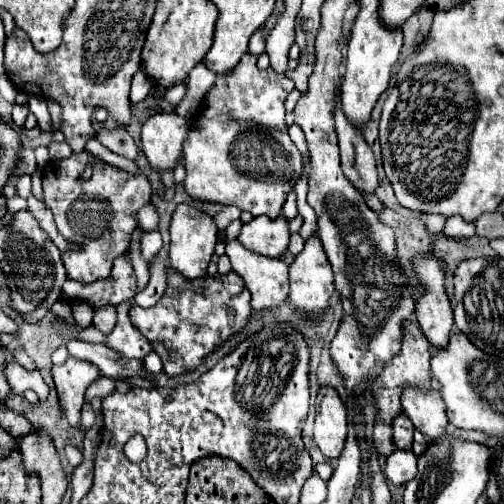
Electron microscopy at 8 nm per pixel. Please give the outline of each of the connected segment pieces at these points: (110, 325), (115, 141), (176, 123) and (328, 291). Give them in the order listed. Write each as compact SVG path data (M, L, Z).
M104 305L104 309L94 309L94 319L92 325L100 329L102 333L110 333L116 325L116 307Z
M102 127L102 129L98 131L96 139L98 139L104 147L108 147L112 153L116 153L116 155L128 157L128 159L132 159L132 161L138 159L140 149L138 149L138 145L134 143L134 139L128 135L126 129L104 129L104 127Z
M156 113L142 127L142 151L158 171L172 169L182 157L182 143L190 131L188 119L176 113Z
M312 235L290 265L290 303L294 305L294 309L300 309L316 317L328 307L328 299L332 297L332 293L334 293L332 267L328 265L328 257L324 253L324 247L318 241L318 235Z

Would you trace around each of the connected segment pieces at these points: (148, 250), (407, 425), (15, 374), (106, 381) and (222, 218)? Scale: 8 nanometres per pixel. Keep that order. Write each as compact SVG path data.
M146 231L142 235L142 241L140 241L140 255L146 263L150 263L156 253L162 249L162 235L160 231Z
M400 413L392 419L392 439L398 449L412 449L412 433L414 425L406 415Z
M10 361L6 365L6 377L8 377L8 383L12 385L12 389L32 389L32 391L38 393L40 401L48 399L48 391L50 389L48 389L48 385L42 379L40 369L28 371L22 365L18 365L16 361Z
M98 377L90 387L88 387L88 391L86 391L86 403L90 403L94 397L100 397L100 399L104 399L104 397L108 397L108 395L112 395L114 391L116 391L116 383L118 383L120 379L112 379L112 377Z
M224 207L218 215L214 215L214 219L218 223L218 229L224 231L228 227L228 223L234 221L234 219L240 219L240 215L242 215L240 209L236 209L236 207Z

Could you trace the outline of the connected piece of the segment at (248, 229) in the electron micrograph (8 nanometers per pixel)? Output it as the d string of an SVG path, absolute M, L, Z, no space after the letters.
M254 217L250 223L246 223L238 235L242 245L250 251L256 251L260 255L268 257L280 257L288 251L290 243L290 227L286 217Z

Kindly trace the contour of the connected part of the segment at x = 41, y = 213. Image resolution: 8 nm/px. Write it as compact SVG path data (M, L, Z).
M34 195L28 199L28 211L34 213L36 221L40 223L40 227L44 229L44 233L58 245L58 249L60 249L62 253L66 253L68 241L64 241L64 237L60 237L60 233L58 233L58 229L56 229L56 223L54 223L54 217L52 217L52 211L50 211L42 201L38 201Z

